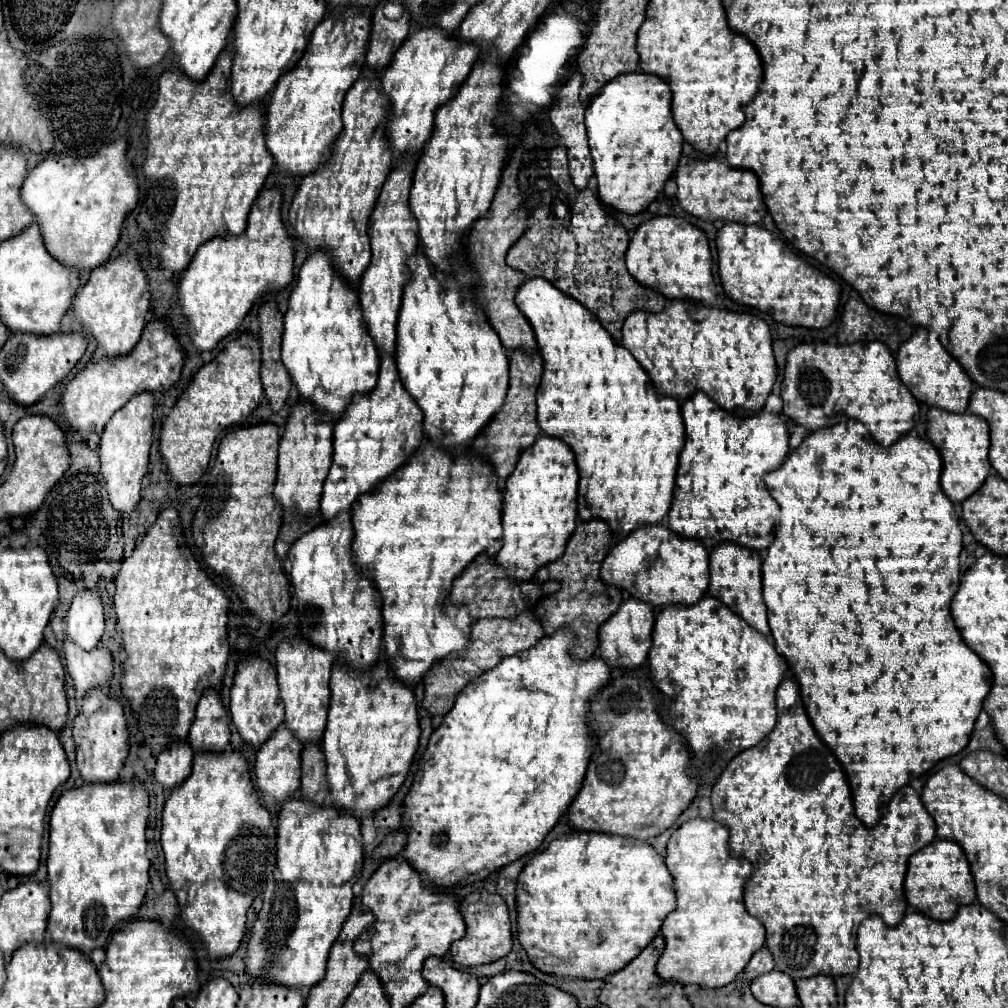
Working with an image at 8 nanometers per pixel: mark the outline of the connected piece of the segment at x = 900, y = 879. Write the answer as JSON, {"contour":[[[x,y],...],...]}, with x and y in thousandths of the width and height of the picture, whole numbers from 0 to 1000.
{"contour":[[[780,673],[770,687],[770,702],[772,702],[772,716],[768,720],[768,724],[754,736],[750,738],[750,742],[742,742],[738,746],[734,746],[732,750],[728,750],[724,754],[724,758],[718,762],[718,766],[714,768],[714,772],[710,774],[710,778],[706,780],[706,800],[708,800],[708,813],[722,819],[724,821],[724,843],[728,845],[728,849],[740,851],[746,855],[748,865],[744,869],[744,873],[740,875],[740,883],[738,883],[738,895],[740,895],[740,903],[742,907],[746,907],[748,911],[752,911],[758,921],[760,921],[760,938],[764,940],[764,944],[768,946],[768,954],[770,960],[780,964],[786,972],[794,972],[794,970],[802,970],[802,968],[810,968],[810,966],[821,966],[821,968],[837,968],[837,966],[847,966],[851,960],[851,944],[849,944],[849,923],[853,919],[853,915],[863,909],[863,907],[871,907],[875,909],[875,913],[879,913],[881,919],[889,919],[891,913],[899,907],[901,903],[901,895],[897,889],[897,867],[899,867],[899,859],[901,859],[901,851],[911,845],[913,841],[917,841],[919,837],[923,837],[929,831],[929,819],[925,810],[921,810],[911,786],[905,780],[895,780],[887,792],[883,794],[879,806],[875,808],[873,815],[867,821],[857,819],[849,808],[847,808],[847,798],[845,798],[845,788],[841,782],[841,774],[837,770],[837,764],[833,760],[833,756],[829,754],[829,750],[825,750],[817,738],[813,736],[813,732],[810,730],[802,708],[798,706],[798,698],[794,694],[794,685],[792,685],[792,677],[788,673]]]}

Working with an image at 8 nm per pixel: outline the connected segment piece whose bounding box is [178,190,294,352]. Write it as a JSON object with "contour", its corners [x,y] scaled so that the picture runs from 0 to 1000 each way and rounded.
{"contour":[[[262,188],[254,196],[250,210],[246,214],[246,226],[238,234],[214,234],[206,238],[202,244],[196,246],[190,262],[181,272],[179,286],[177,286],[177,300],[187,317],[187,333],[196,349],[210,349],[220,335],[230,331],[248,310],[250,302],[262,292],[276,292],[282,288],[290,276],[290,262],[292,262],[292,242],[282,228],[278,218],[278,200],[280,194],[276,188]]]}

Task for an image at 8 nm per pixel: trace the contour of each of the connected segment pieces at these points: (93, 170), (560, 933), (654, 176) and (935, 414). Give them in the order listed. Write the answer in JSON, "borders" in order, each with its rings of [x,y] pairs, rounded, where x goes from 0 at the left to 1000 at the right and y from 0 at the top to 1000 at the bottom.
{"borders":[[[[115,139],[85,157],[48,155],[26,175],[20,194],[34,212],[44,244],[54,258],[79,270],[97,266],[109,256],[119,236],[125,210],[137,202],[133,167],[125,161],[125,139]]],[[[569,823],[562,831],[548,833],[538,845],[534,845],[516,865],[514,877],[512,877],[512,897],[514,897],[514,933],[520,938],[520,942],[526,948],[526,954],[544,966],[552,966],[558,970],[599,970],[607,964],[621,958],[625,952],[629,952],[655,925],[657,913],[671,901],[671,889],[669,889],[669,871],[659,857],[659,851],[649,843],[647,837],[625,831],[625,829],[613,829],[613,827],[599,827],[599,825],[573,825]]],[[[623,71],[601,81],[597,89],[585,99],[581,107],[581,129],[585,153],[589,157],[589,175],[593,179],[593,194],[599,202],[609,204],[621,212],[633,212],[653,194],[663,175],[671,169],[679,139],[675,127],[669,123],[665,97],[665,87],[657,77],[639,71]]],[[[923,405],[919,431],[921,431],[921,437],[933,446],[933,452],[935,452],[933,482],[937,490],[940,490],[944,498],[954,498],[960,492],[964,492],[964,488],[970,488],[972,480],[976,480],[978,472],[984,466],[980,456],[980,442],[982,442],[980,419],[964,409],[946,411],[935,405]]]]}

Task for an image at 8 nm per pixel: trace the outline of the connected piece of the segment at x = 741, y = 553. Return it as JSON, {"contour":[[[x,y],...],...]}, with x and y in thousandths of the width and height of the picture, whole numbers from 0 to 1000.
{"contour":[[[714,538],[704,548],[704,581],[702,589],[712,591],[726,607],[730,607],[736,615],[746,619],[758,631],[764,631],[764,623],[760,617],[760,599],[756,593],[756,552],[752,546],[744,546],[726,538]]]}

